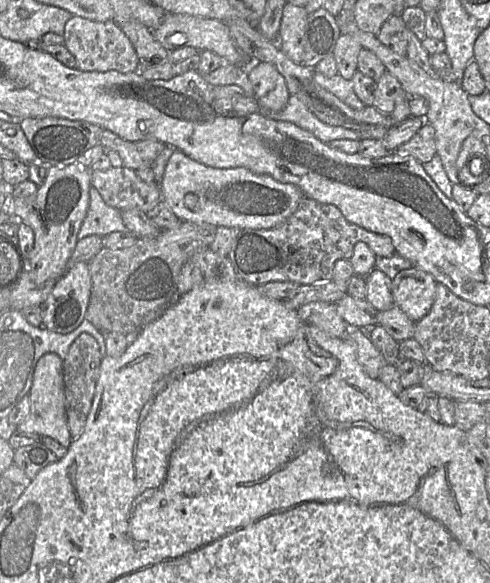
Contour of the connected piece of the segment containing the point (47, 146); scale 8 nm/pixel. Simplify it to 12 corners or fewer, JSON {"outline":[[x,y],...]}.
{"outline":[[59,117],[24,118],[35,155],[76,163],[103,129]]}

